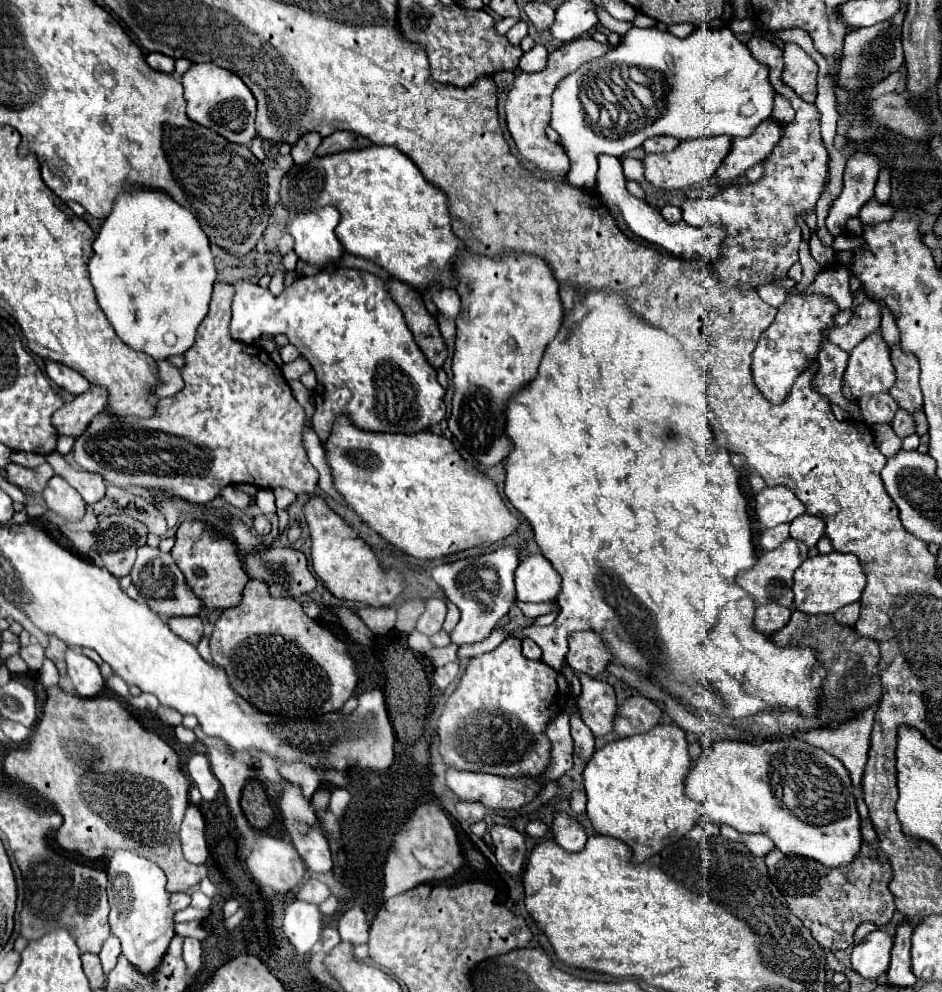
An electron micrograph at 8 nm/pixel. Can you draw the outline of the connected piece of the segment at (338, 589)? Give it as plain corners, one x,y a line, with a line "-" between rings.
310,498
304,508
306,520
312,536
312,562
316,574
324,580
326,588
338,598
368,602
370,606
386,606
390,604
404,588
404,580
394,570
382,570
378,566
376,556
370,546
364,544
352,528
344,524
344,520
334,514
328,504
320,498

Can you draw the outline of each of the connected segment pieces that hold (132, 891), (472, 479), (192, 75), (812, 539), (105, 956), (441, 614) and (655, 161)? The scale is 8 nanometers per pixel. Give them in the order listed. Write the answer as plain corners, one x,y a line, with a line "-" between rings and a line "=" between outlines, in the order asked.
116,850
108,858
108,902
110,902
110,928
122,942
122,954
144,974
150,974
164,956
172,936
174,936
174,910
170,904
170,894
166,892
166,876
158,864
150,862
128,850
=
342,414
332,426
324,450
334,488
342,496
344,504
354,514
358,514
370,530
414,558
436,560
472,546
488,546
508,536
518,526
518,520
510,514
498,496
496,484
466,464
450,440
432,432
368,432
354,426
350,422
350,416
=
192,64
190,70
182,76
184,98
186,98
186,114
200,126
206,126
226,140
234,144
246,144
256,136
254,116
256,116
256,100
248,86
230,70
210,64
=
802,514
792,520
790,524
790,536
796,540
802,540
808,548
816,546
818,540
824,536
824,522
818,516
812,514
=
108,936
108,940
104,942
104,946
102,946
102,950
100,950
102,968
104,968
104,972
106,972
106,974
116,966
118,956
120,956
120,942
118,942
118,938
=
430,598
426,600
426,610
424,614
418,618
418,626
416,630
426,634
426,636
432,636
436,632
442,630
442,624
444,624
444,618
446,618
446,604
444,600
440,598
=
710,136
710,138
698,138
698,140
684,140
676,150
666,154
650,154
644,158
644,170
646,180
656,188
686,188
694,186
698,182
704,182
706,178
714,176
714,172
720,168
722,160
728,156
732,146
730,136

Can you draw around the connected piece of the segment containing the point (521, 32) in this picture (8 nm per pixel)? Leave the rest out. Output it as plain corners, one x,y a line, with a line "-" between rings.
518,22
514,28
510,28
510,30
508,30
508,34
506,34
508,42
510,42
510,44
514,44
514,46
518,46
518,44
520,44
520,40
526,36
526,30
528,30
526,22

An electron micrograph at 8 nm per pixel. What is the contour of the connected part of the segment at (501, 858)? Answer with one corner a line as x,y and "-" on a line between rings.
494,826
490,830
492,842
494,842
494,854
500,866
508,874
518,874
522,870
522,864
526,860
526,844
524,844
524,834
516,832
514,828
508,826

